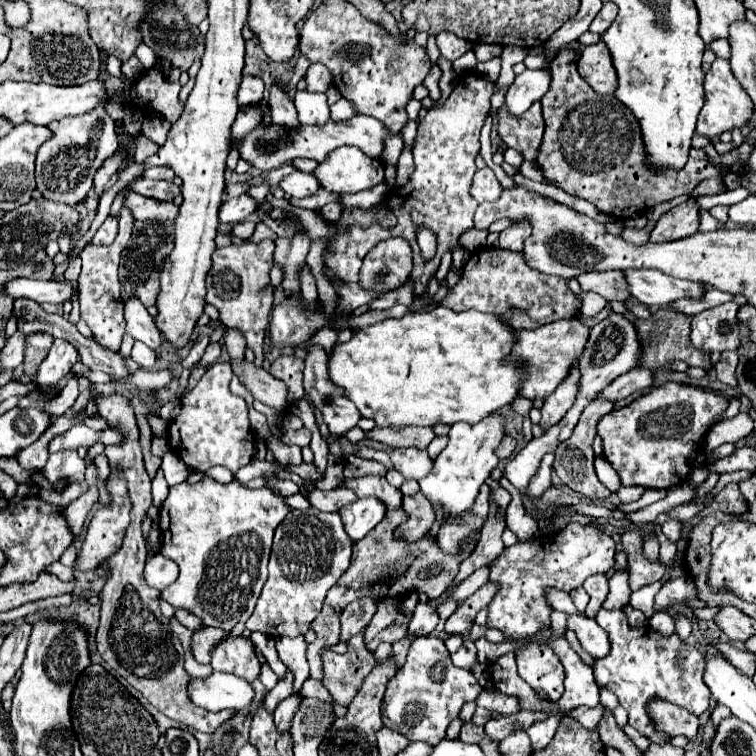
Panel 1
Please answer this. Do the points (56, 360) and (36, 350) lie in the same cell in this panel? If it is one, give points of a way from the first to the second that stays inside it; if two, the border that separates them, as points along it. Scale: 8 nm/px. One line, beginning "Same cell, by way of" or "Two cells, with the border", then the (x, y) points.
Two cells, with the border (36, 382), (36, 372), (39, 370), (40, 364), (47, 358), (48, 352), (50, 351), (50, 348), (52, 347), (54, 340)

